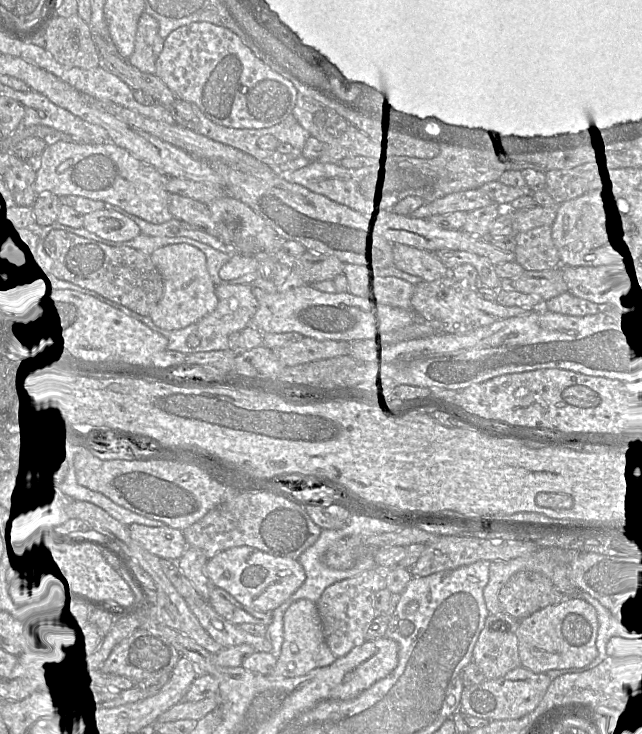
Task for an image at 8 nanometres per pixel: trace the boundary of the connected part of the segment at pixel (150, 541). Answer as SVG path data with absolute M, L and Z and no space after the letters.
M134 523L127 529L133 540L160 559L178 561L187 548L182 531L169 526L149 527Z

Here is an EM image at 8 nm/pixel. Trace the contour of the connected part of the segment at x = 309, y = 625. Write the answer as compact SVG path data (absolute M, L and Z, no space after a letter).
M299 599L293 602L283 616L283 644L276 666L270 675L303 676L316 668L330 665L335 659L325 642L316 603L308 599Z

